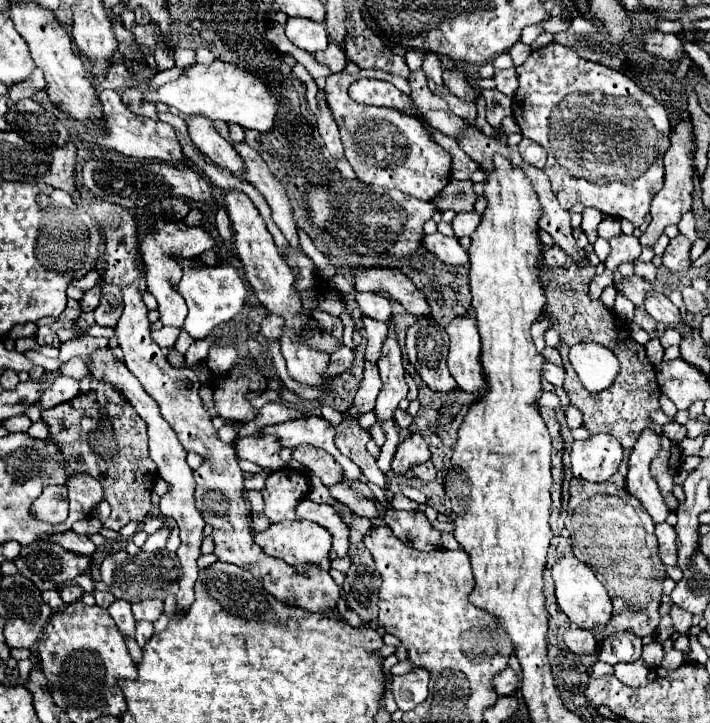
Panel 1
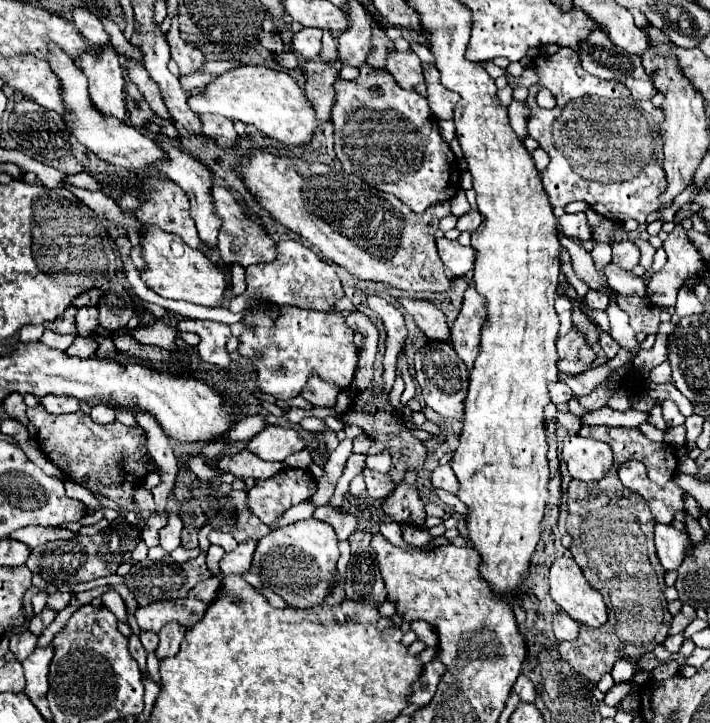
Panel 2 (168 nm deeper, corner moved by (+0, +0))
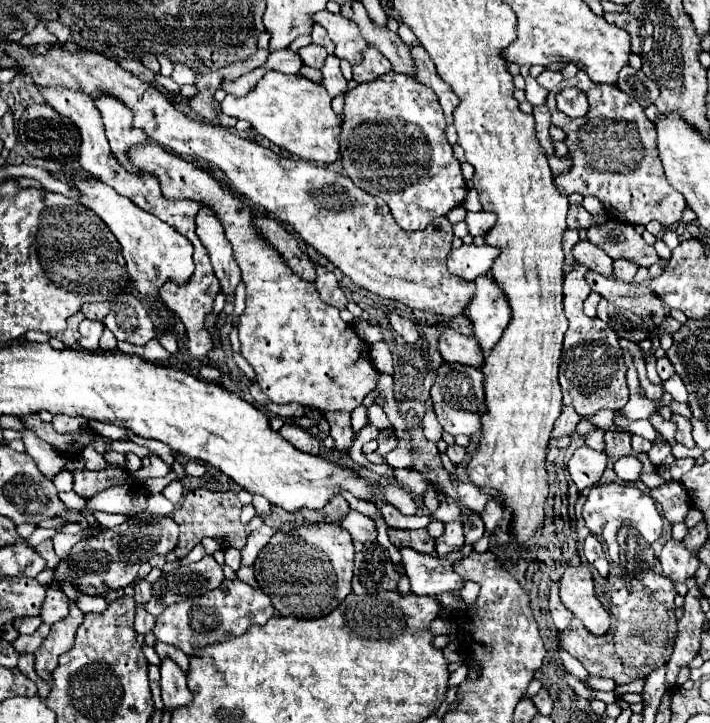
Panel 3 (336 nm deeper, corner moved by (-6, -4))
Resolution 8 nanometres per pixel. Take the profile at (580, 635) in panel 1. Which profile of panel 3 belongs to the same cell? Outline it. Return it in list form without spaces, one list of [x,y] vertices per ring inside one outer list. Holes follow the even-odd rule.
[[[558,582],[550,588],[550,614],[552,614],[552,620],[556,624],[558,630],[566,628],[570,624],[570,620],[574,618],[572,612],[560,602],[560,596],[558,596]]]

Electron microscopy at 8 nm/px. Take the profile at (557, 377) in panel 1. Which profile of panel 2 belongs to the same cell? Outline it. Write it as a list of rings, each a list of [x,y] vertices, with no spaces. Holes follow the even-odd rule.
[[[554,382],[554,384],[550,384],[550,398],[552,398],[552,402],[554,404],[560,404],[560,402],[568,402],[570,400],[570,396],[572,396],[572,390],[564,384],[564,382]]]

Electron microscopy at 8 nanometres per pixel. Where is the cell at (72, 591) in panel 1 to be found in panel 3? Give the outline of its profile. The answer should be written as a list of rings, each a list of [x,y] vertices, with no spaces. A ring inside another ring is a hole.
[[[46,588],[46,598],[44,604],[40,608],[40,618],[46,624],[54,624],[64,620],[64,616],[68,616],[68,598],[60,588]]]

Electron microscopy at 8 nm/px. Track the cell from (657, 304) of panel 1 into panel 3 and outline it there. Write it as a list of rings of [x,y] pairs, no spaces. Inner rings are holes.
[[[580,240],[574,248],[572,248],[572,256],[576,262],[588,266],[590,270],[596,270],[600,272],[602,276],[614,280],[612,276],[612,258],[606,256],[598,246],[594,246],[592,242],[588,240]]]

